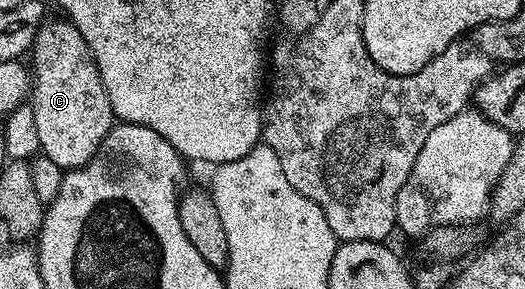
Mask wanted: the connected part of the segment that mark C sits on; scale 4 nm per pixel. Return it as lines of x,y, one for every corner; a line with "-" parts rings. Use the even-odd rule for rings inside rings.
50,17
42,21
39,32
33,41
31,59
31,105
35,112
35,128
39,131
40,153
55,160
64,171
74,170
77,166
87,164
97,155
97,149
103,144
109,129
115,125
111,100
107,100
107,88
99,76
99,68
87,48
87,40
64,17

